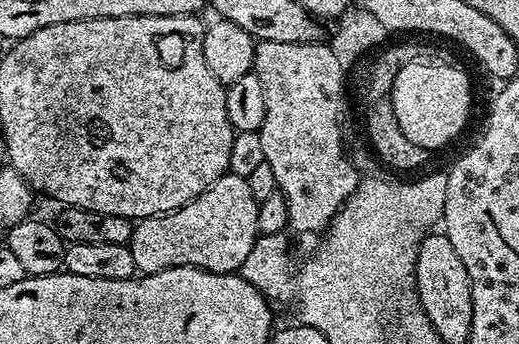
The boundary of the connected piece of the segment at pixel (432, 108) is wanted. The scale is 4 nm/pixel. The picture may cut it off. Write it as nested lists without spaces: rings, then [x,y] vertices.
[[[427,61],[410,62],[397,72],[389,101],[405,136],[409,136],[413,144],[435,152],[449,145],[466,128],[467,117],[471,114],[471,82],[466,72],[455,66]]]

